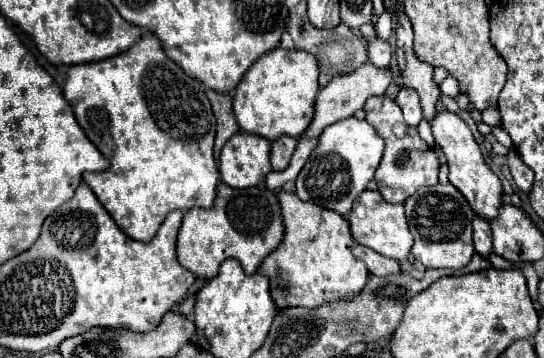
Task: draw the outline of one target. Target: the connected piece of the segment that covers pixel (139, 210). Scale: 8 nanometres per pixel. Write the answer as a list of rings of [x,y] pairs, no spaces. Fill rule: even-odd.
[[[144,33],[128,51],[118,53],[114,57],[102,59],[102,61],[92,61],[92,63],[80,63],[80,65],[72,65],[68,69],[66,75],[66,83],[62,87],[62,93],[66,97],[66,101],[72,105],[74,115],[78,125],[82,127],[82,131],[86,133],[86,137],[106,155],[106,159],[110,161],[110,169],[100,171],[100,173],[84,173],[82,181],[94,191],[94,195],[98,197],[98,201],[106,207],[106,211],[110,213],[110,217],[116,221],[116,225],[132,239],[136,241],[150,241],[158,227],[162,225],[164,217],[174,211],[174,209],[182,209],[188,211],[190,207],[212,207],[214,205],[214,197],[216,197],[216,185],[218,185],[218,169],[216,169],[216,161],[212,155],[212,147],[214,147],[214,135],[216,135],[216,121],[214,121],[214,113],[210,107],[210,101],[204,93],[204,85],[196,79],[192,79],[190,75],[186,75],[172,59],[168,59],[162,51],[162,45],[158,41],[158,37],[154,37],[152,33]]]

